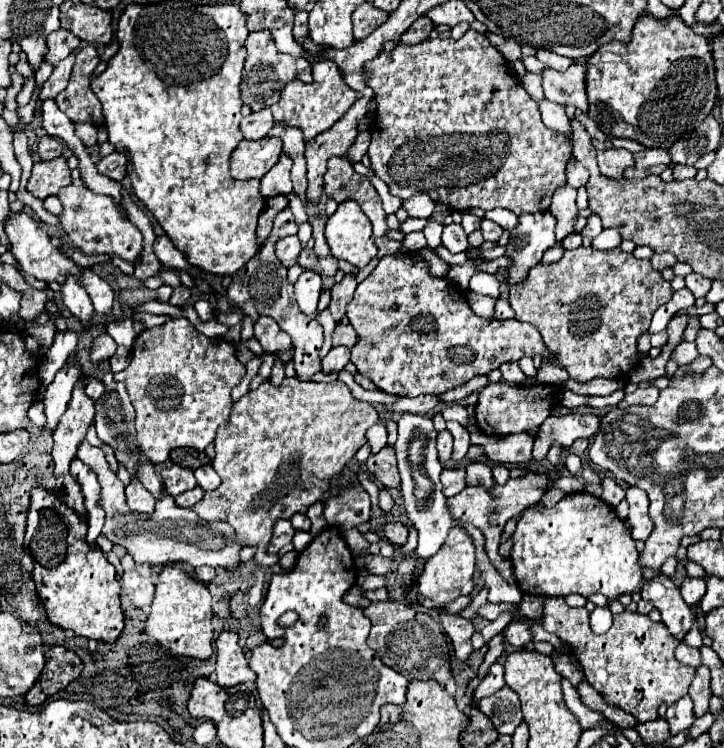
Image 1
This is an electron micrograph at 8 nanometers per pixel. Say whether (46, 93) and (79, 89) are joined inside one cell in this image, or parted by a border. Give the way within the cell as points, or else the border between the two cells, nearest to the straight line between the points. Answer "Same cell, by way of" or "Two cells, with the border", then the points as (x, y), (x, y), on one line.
Two cells, with the border (54, 99), (59, 93), (62, 93), (68, 87), (68, 80), (70, 79), (70, 74), (76, 61), (76, 55)

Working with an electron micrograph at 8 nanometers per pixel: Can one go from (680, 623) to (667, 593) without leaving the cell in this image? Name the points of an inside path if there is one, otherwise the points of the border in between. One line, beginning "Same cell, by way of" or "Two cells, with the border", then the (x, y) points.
Same cell, by way of (677, 607)

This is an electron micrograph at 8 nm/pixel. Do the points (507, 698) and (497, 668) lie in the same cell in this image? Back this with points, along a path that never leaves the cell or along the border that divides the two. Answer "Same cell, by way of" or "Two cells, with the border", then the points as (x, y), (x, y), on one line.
Two cells, with the border (477, 707), (480, 698), (491, 696), (493, 693), (495, 693), (495, 691), (499, 691), (499, 689), (502, 689), (506, 684)

